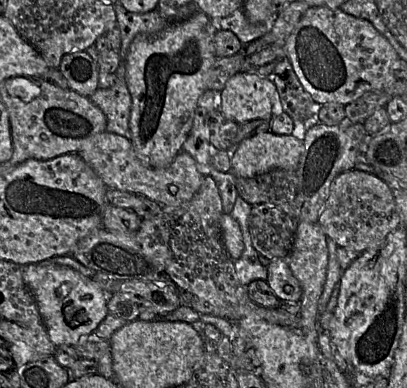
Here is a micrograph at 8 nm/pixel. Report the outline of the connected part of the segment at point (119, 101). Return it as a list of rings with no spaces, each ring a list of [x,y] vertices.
[[[128,38],[124,51],[124,62],[115,72],[116,81],[114,85],[107,89],[97,89],[89,99],[102,110],[106,116],[106,132],[122,136],[130,140],[129,120],[131,115],[131,95],[125,80],[125,62],[129,47],[134,38]]]

